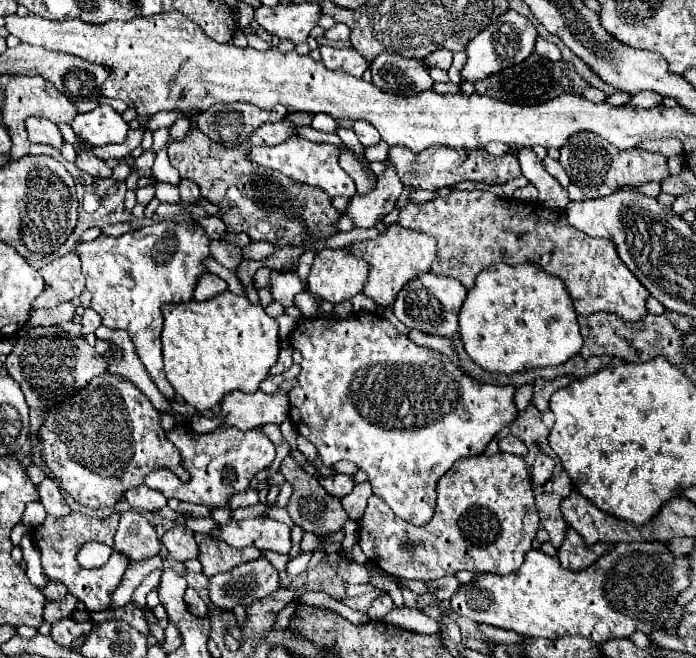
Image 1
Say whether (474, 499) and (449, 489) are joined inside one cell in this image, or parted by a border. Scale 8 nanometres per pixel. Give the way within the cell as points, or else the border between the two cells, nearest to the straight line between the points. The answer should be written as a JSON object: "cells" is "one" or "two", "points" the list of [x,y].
{"cells":"one","points":[[461,497],[454,491]]}

